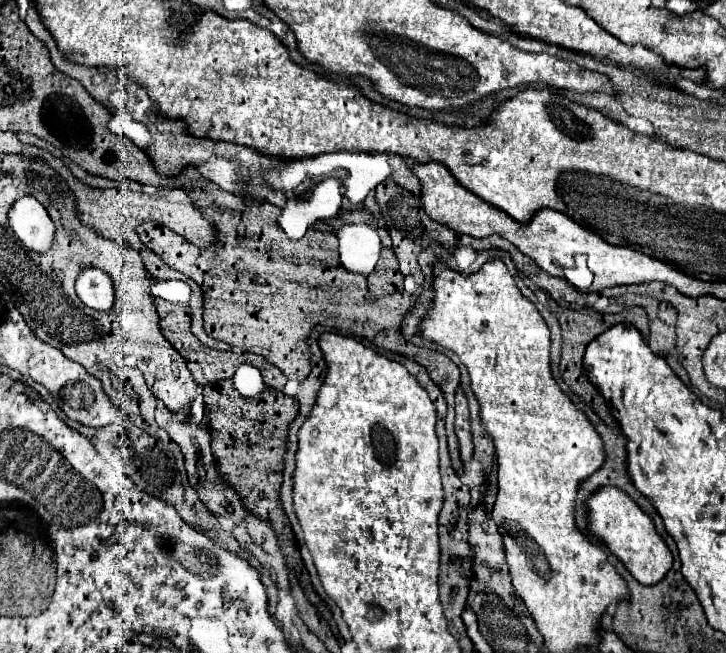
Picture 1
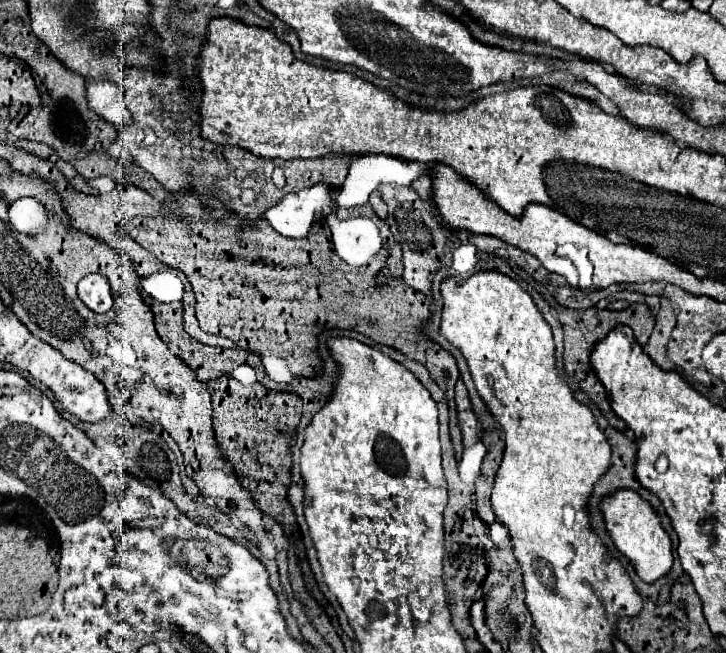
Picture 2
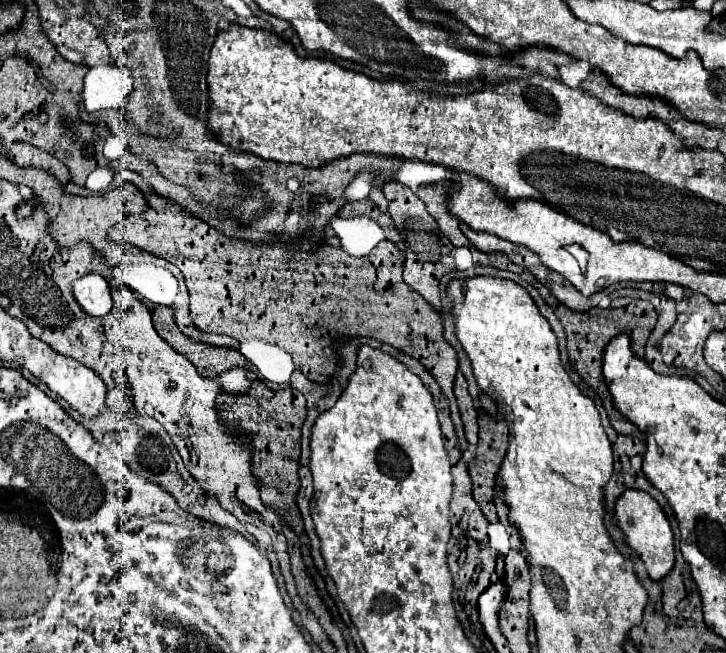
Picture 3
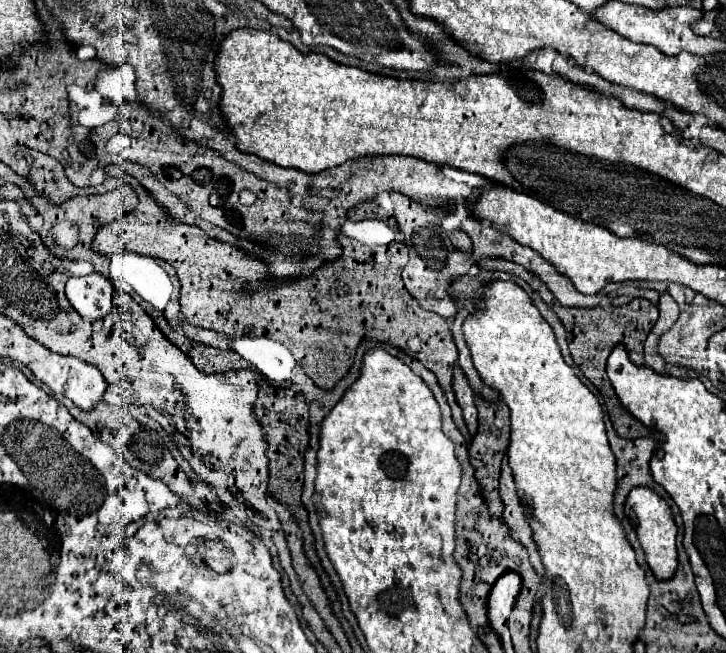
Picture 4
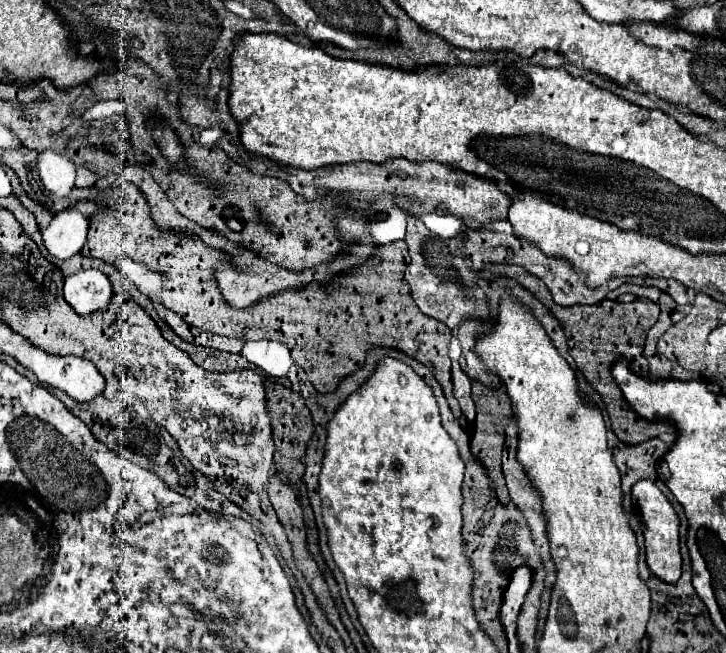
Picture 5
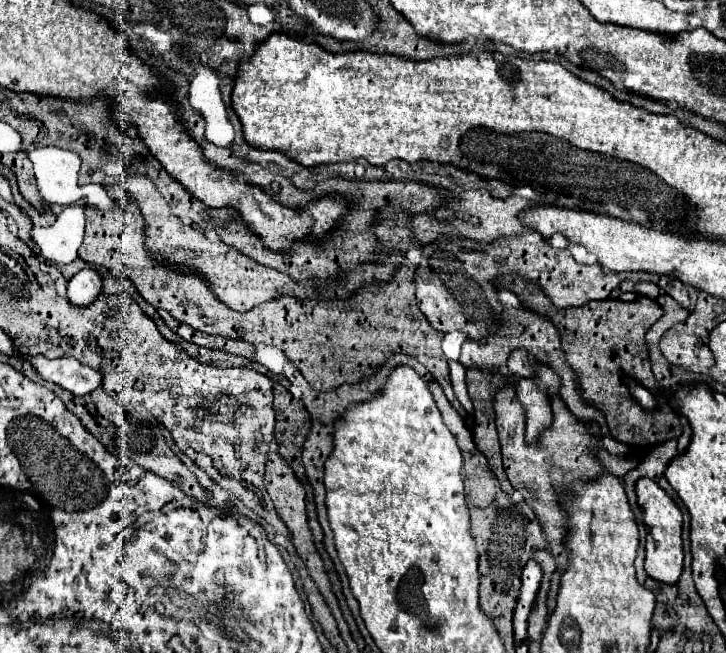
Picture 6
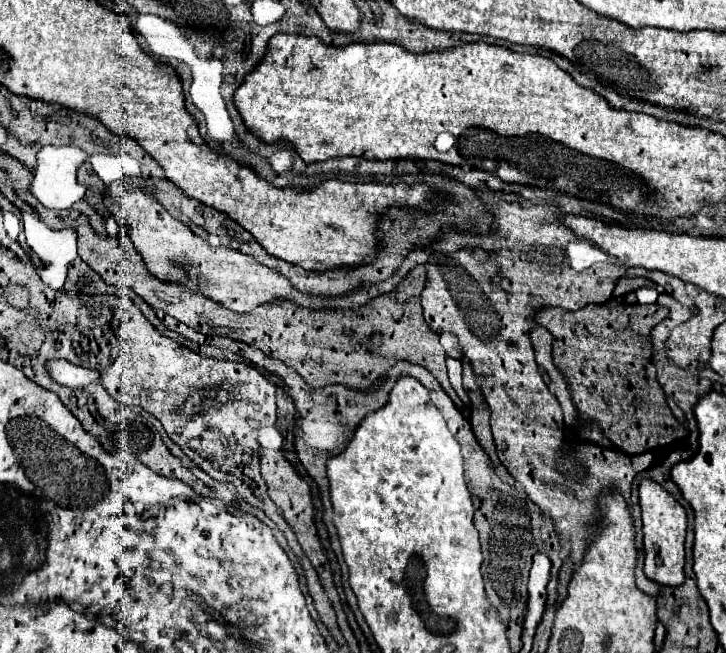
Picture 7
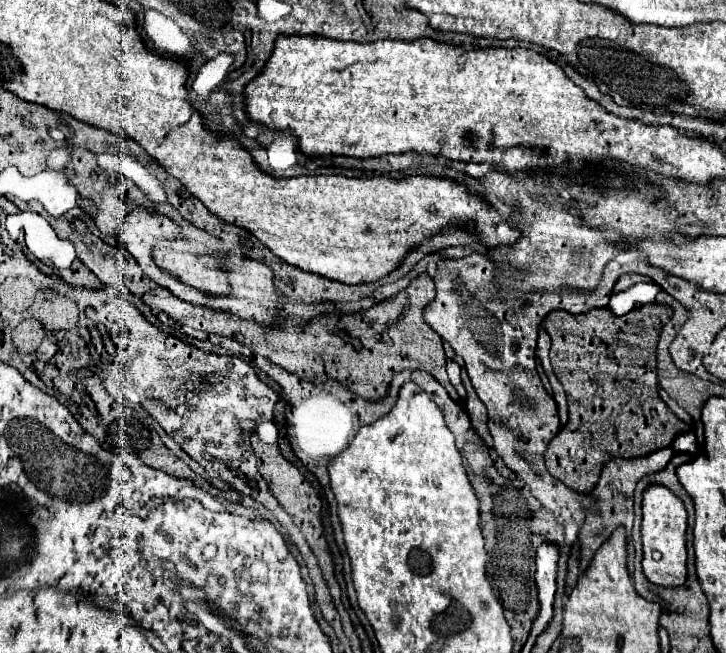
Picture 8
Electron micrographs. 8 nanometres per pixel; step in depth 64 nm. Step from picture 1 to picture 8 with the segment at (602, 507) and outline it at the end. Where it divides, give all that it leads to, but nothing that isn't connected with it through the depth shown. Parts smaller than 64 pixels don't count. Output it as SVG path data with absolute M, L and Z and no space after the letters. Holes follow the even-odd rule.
M648 486L642 502L642 544L644 574L658 586L682 586L686 582L686 512L680 498L664 486Z

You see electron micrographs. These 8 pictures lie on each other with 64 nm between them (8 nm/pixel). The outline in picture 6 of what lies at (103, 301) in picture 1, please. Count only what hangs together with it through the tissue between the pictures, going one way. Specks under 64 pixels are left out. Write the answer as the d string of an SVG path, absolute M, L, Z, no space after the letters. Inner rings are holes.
M86 268L68 282L68 300L76 306L88 306L100 296L100 290L102 278L92 268Z

